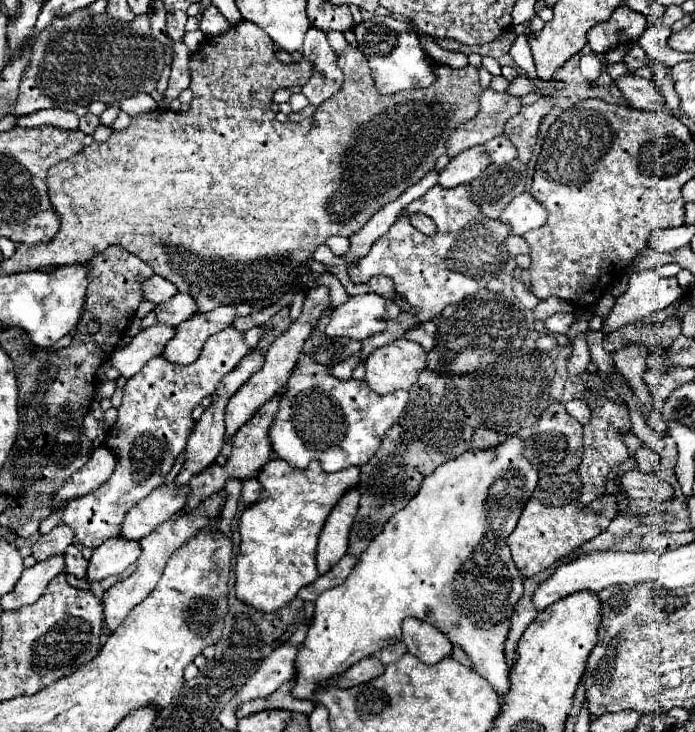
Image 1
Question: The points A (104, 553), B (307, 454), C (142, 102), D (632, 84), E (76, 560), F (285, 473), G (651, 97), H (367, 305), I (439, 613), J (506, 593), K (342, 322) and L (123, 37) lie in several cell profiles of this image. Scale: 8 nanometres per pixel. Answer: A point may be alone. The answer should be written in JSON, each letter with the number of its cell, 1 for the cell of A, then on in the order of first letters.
{"A":1,"B":2,"C":3,"D":4,"E":5,"F":6,"G":4,"H":7,"I":8,"J":8,"K":7,"L":9}

